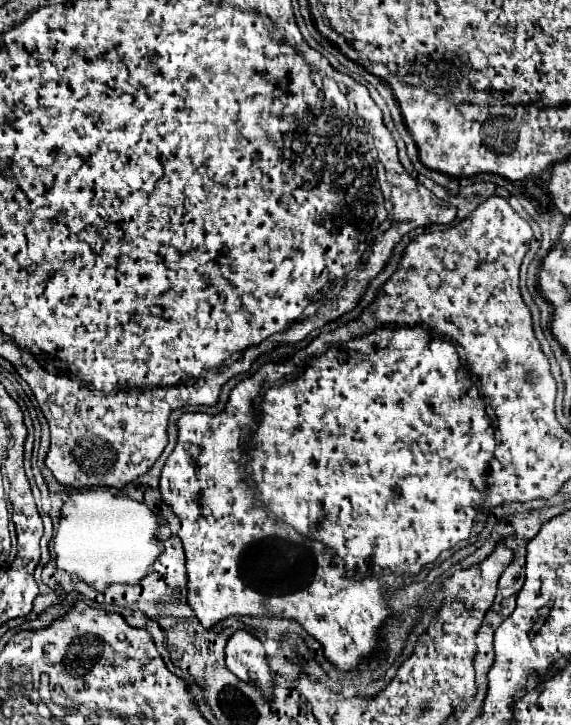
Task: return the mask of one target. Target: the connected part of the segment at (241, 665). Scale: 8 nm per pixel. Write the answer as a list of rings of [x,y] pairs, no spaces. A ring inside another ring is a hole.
[[[239,630],[229,638],[225,656],[227,656],[227,668],[239,680],[253,684],[261,692],[261,696],[267,698],[267,702],[271,702],[275,680],[271,676],[263,644],[249,632]]]

